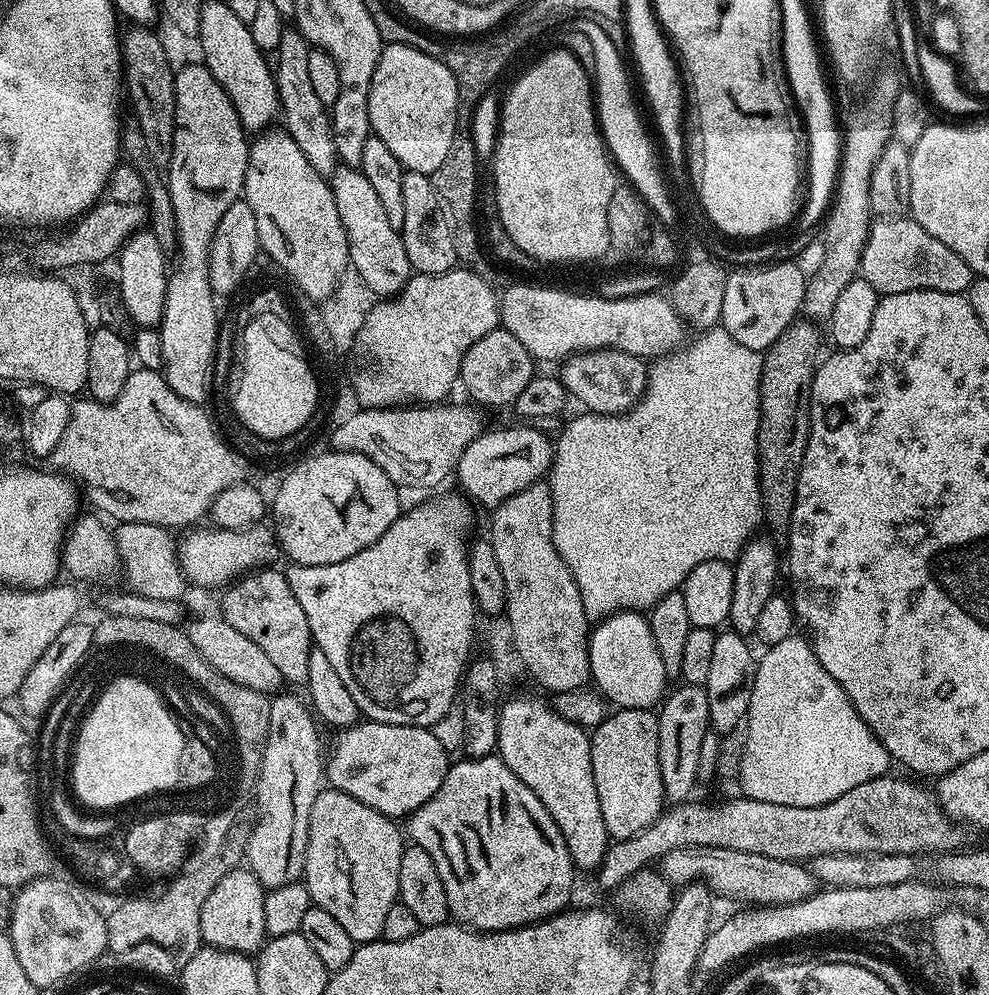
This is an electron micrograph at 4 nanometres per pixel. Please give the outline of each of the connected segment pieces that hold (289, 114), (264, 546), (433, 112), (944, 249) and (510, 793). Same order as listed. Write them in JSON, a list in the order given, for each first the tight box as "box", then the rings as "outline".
[{"box":[274,27,338,177],"outline":[[[285,27],[281,41],[276,47],[274,59],[276,59],[274,75],[276,89],[280,92],[283,127],[292,135],[294,142],[298,142],[298,150],[306,154],[310,166],[314,166],[314,170],[318,170],[320,176],[331,177],[338,167],[334,150],[332,117],[329,105],[319,100],[318,93],[314,91],[314,86],[310,82],[310,45],[295,27]]]},{"box":[178,523,282,588],"outline":[[[263,523],[250,528],[217,528],[196,526],[183,533],[178,544],[180,568],[184,571],[185,581],[189,585],[197,584],[200,588],[220,588],[231,585],[253,570],[272,566],[276,559],[281,559],[282,549],[271,527],[264,528]]]},{"box":[368,44,456,173],"outline":[[[389,44],[380,53],[380,61],[374,70],[374,82],[368,95],[368,109],[372,131],[387,148],[394,158],[407,171],[432,173],[442,166],[446,154],[456,137],[456,83],[454,74],[450,74],[447,63],[436,59],[422,50],[411,48],[410,45]]]},{"box":[859,218,972,296],"outline":[[[880,218],[868,229],[866,246],[860,259],[859,279],[870,282],[881,296],[902,294],[910,290],[938,290],[967,293],[972,284],[972,267],[950,246],[942,246],[938,238],[926,234],[917,220],[911,218]]]},{"box":[406,755,574,932],"outline":[[[499,755],[460,758],[457,764],[455,761],[442,786],[438,786],[438,794],[418,806],[418,810],[407,817],[406,824],[407,839],[422,846],[422,850],[434,858],[438,878],[442,878],[442,886],[446,886],[448,914],[455,923],[477,932],[505,932],[547,920],[569,907],[574,865],[566,838],[562,838],[558,822],[550,818],[550,810],[542,806],[538,794],[534,794]]]}]

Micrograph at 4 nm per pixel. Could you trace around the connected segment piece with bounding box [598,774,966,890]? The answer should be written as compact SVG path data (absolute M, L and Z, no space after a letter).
M885 774L870 782L862 782L862 786L854 786L854 790L846 790L834 802L826 802L822 806L782 806L774 802L758 802L747 798L728 800L717 808L708 804L692 804L685 802L669 807L646 830L634 834L634 838L626 838L609 843L606 854L598 867L600 884L604 888L619 889L635 872L645 871L651 862L658 862L670 850L679 848L725 848L726 850L742 850L746 854L762 854L762 858L774 858L797 862L809 862L820 855L868 853L870 855L912 855L920 853L937 854L954 852L965 847L965 825L957 824L940 809L940 801L931 791L928 792L915 779L899 780L893 774Z

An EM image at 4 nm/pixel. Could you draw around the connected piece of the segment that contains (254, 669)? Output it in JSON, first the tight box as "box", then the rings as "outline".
{"box":[186,616,284,694],"outline":[[[222,616],[198,618],[186,626],[186,633],[195,648],[206,658],[208,665],[214,666],[220,674],[225,674],[226,678],[238,682],[239,685],[269,694],[275,693],[283,685],[284,679],[278,666],[274,665],[255,642],[241,631],[234,630],[234,626],[230,626]]]}

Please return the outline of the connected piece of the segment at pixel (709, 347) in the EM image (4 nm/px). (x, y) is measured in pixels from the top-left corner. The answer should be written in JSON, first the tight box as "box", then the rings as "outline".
{"box":[546,326,763,618],"outline":[[[722,326],[701,331],[697,336],[700,337],[693,344],[685,343],[675,352],[659,357],[649,367],[648,389],[630,411],[623,416],[576,416],[561,430],[560,441],[555,441],[552,471],[546,477],[554,502],[552,537],[562,562],[570,566],[570,574],[578,586],[578,594],[582,594],[582,606],[589,618],[603,618],[611,616],[613,612],[625,610],[650,610],[666,594],[677,591],[690,574],[690,570],[698,566],[698,562],[735,561],[750,537],[757,531],[755,528],[761,527],[758,422],[763,355],[750,350],[750,346],[742,346],[742,342],[735,340]]]}

